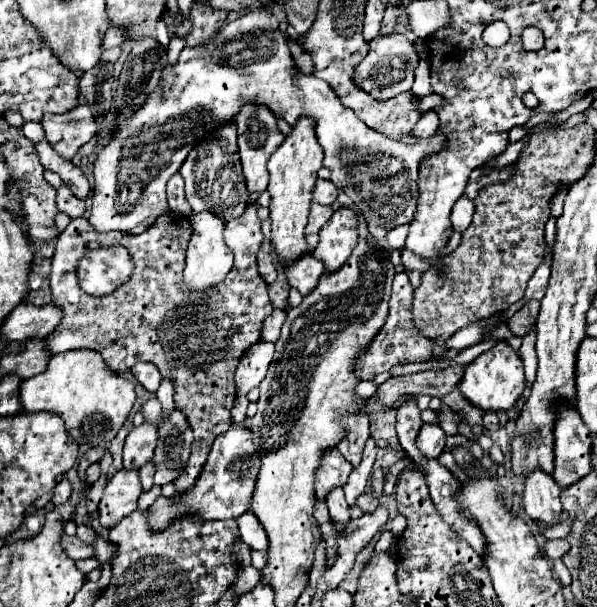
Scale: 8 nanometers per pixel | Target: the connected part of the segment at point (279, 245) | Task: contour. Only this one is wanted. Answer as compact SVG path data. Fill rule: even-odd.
M300 116L298 122L292 126L292 132L284 138L284 142L276 148L276 152L268 160L268 172L270 172L270 184L268 192L272 196L270 200L270 220L272 220L272 242L276 248L276 254L282 260L294 260L294 256L302 256L302 252L308 252L308 244L304 242L304 226L308 220L308 210L310 210L310 192L314 188L314 180L318 178L318 170L322 168L322 146L318 144L316 132L314 132L314 120L310 116Z

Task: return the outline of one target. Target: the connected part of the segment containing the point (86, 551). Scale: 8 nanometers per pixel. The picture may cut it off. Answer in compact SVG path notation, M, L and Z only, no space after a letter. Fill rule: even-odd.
M62 536L60 540L64 552L72 558L72 560L80 560L80 558L90 558L92 556L92 546L80 542L76 536Z

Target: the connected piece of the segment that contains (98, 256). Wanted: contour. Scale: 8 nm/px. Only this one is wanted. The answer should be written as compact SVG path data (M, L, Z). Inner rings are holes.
M120 244L86 252L78 262L78 284L92 296L108 296L130 280L134 260Z

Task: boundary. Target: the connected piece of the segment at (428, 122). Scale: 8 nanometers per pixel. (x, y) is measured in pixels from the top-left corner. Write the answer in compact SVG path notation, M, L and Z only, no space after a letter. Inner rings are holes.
M428 110L422 114L422 118L418 120L418 124L414 126L412 134L418 136L418 138L426 138L426 136L432 136L440 126L440 120L438 120L438 114L434 110Z

